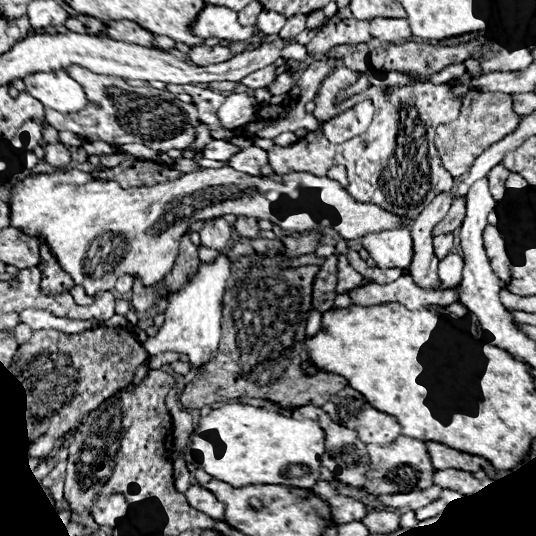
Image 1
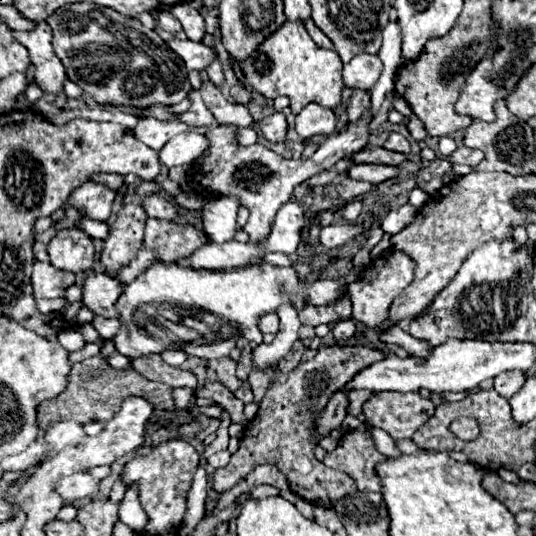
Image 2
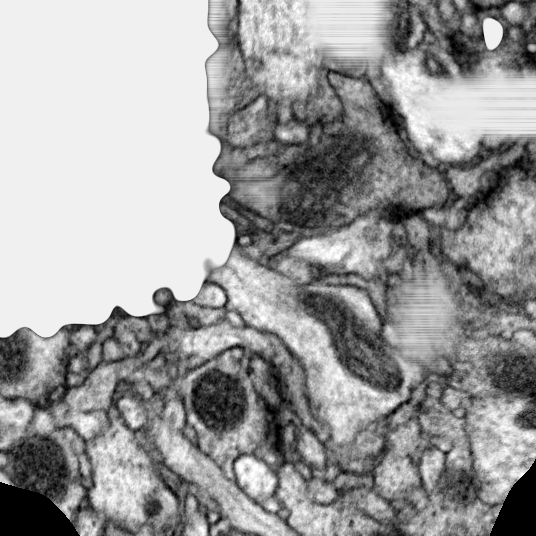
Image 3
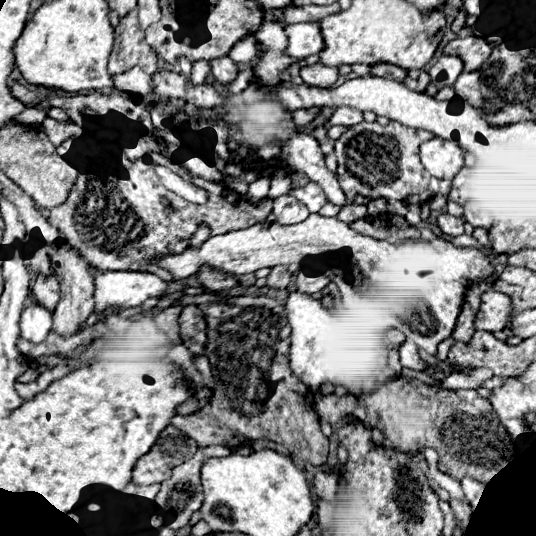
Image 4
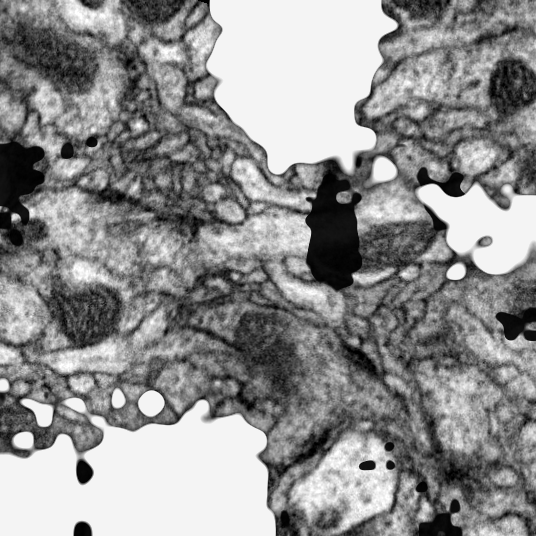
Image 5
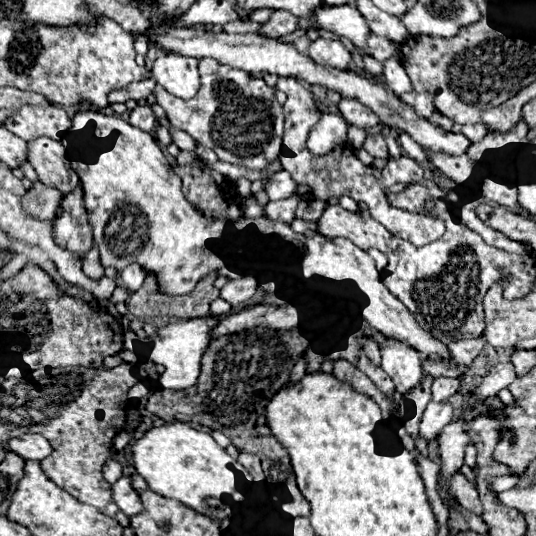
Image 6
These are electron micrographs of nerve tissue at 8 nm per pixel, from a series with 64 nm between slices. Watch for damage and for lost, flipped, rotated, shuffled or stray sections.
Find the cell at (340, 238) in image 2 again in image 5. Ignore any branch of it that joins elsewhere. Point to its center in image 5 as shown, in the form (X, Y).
(212, 193)

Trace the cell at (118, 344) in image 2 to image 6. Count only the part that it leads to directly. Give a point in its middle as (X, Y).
(132, 196)

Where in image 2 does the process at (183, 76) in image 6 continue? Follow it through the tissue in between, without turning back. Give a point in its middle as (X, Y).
(185, 148)

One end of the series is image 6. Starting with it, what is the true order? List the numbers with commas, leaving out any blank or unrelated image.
6, 1, 4, 3, 5, 2

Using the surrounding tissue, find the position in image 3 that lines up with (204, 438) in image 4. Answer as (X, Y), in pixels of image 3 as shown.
(361, 87)

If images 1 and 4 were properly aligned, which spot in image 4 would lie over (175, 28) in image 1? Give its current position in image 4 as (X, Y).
(347, 49)

